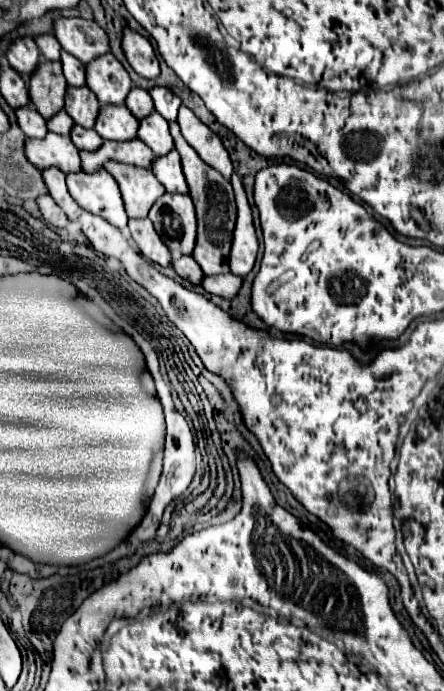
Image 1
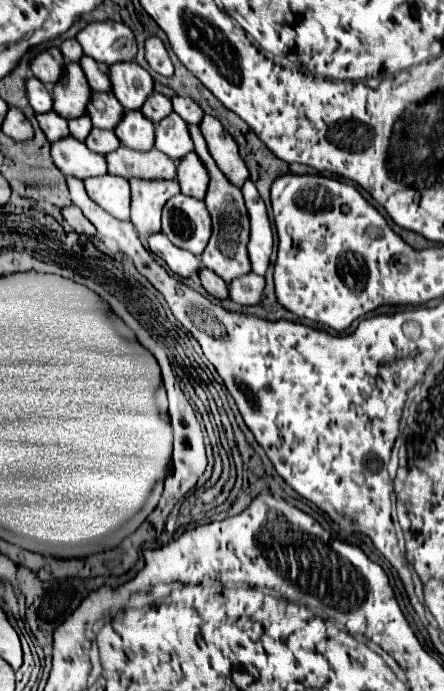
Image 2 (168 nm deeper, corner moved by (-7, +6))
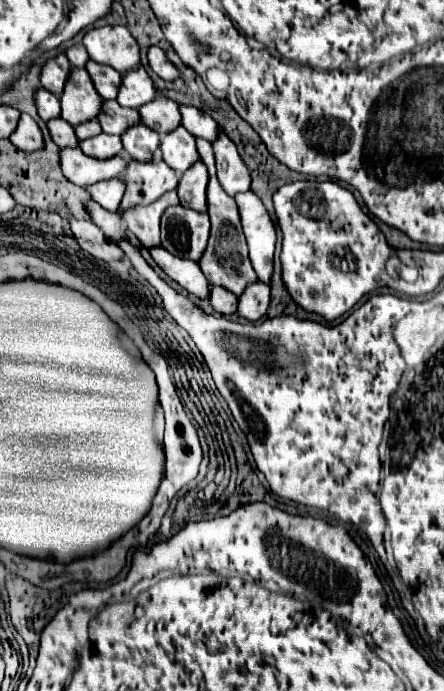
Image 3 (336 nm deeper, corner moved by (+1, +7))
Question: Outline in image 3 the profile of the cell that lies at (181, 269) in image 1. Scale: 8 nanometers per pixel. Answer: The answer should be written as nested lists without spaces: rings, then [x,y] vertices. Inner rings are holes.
[[[211,287],[211,297],[209,297],[213,309],[221,315],[233,315],[237,313],[237,297],[231,295],[231,291],[223,287]]]

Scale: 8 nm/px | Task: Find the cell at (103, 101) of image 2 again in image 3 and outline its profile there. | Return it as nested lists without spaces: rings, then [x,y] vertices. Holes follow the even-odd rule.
[[[103,101],[103,115],[99,115],[97,121],[101,123],[103,133],[123,135],[129,127],[141,123],[141,115],[139,111],[119,107],[117,101]]]

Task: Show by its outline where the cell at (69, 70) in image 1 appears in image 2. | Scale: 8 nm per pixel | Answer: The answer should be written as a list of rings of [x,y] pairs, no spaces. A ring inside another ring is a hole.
[[[83,56],[79,60],[79,64],[93,90],[111,90],[111,86],[107,84],[107,66],[105,64],[99,64],[99,62],[91,60],[89,56]]]

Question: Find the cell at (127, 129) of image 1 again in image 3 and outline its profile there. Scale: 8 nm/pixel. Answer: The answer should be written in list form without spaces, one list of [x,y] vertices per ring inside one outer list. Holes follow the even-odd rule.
[[[135,125],[131,131],[123,133],[123,149],[131,155],[135,161],[153,161],[155,151],[159,149],[159,133],[151,131],[145,125]]]

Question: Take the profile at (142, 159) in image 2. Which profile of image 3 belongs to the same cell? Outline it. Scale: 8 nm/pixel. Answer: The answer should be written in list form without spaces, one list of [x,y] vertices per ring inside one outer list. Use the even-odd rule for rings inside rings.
[[[161,159],[159,163],[129,161],[123,177],[127,191],[121,199],[117,215],[123,215],[127,209],[133,209],[137,205],[149,205],[157,201],[163,193],[173,191],[179,185],[179,177],[175,175],[175,171],[171,171],[171,167],[167,167],[167,163]]]

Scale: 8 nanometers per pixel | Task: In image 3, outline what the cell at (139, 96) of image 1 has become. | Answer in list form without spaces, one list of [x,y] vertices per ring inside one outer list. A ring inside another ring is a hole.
[[[157,97],[155,101],[143,105],[139,109],[143,125],[157,133],[171,133],[181,125],[179,105],[167,97]]]

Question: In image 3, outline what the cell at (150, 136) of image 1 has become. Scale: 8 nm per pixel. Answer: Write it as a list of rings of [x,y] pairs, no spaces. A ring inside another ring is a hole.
[[[177,127],[171,135],[161,135],[161,153],[163,161],[179,175],[199,161],[195,137],[185,127]]]

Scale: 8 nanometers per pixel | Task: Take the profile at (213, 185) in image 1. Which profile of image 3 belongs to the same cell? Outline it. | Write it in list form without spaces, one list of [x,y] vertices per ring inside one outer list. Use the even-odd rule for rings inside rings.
[[[197,139],[197,143],[199,143],[201,161],[209,169],[207,203],[209,203],[209,217],[211,217],[211,239],[209,239],[209,247],[207,247],[205,255],[203,255],[203,259],[199,261],[199,265],[201,265],[205,277],[207,277],[207,281],[211,285],[225,287],[225,289],[229,289],[231,293],[235,293],[239,297],[249,283],[255,283],[259,279],[257,279],[257,275],[255,275],[255,271],[251,267],[249,257],[247,257],[247,243],[245,243],[245,235],[243,235],[243,229],[241,229],[237,203],[235,203],[233,197],[229,197],[219,187],[219,181],[217,181],[217,175],[215,175],[215,155],[213,155],[213,147],[211,147],[211,143],[203,143],[203,139]]]

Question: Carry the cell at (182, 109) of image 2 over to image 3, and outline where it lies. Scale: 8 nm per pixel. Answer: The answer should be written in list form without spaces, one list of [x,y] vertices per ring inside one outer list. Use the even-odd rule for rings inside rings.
[[[181,105],[181,115],[183,115],[183,127],[201,139],[207,139],[209,143],[213,143],[219,137],[219,125],[201,109],[197,107],[189,107],[189,105]]]

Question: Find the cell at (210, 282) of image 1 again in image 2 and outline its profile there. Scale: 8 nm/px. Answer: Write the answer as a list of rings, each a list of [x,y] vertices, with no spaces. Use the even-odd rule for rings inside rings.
[[[249,272],[229,282],[229,298],[239,304],[257,304],[265,288],[265,278]]]

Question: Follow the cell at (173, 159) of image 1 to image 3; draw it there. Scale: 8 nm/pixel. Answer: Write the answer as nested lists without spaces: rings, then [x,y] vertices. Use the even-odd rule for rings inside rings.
[[[195,163],[195,167],[191,167],[191,171],[185,171],[181,175],[177,193],[181,199],[183,207],[189,207],[193,211],[207,211],[207,197],[205,197],[205,189],[207,189],[207,167],[203,163]]]

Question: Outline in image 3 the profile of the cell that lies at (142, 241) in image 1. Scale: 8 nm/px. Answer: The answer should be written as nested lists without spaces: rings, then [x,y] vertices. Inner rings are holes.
[[[163,247],[151,249],[151,257],[183,289],[187,289],[189,293],[193,293],[199,299],[207,299],[209,297],[209,281],[205,279],[199,263],[189,261],[189,259],[179,259],[179,257],[171,255]]]

